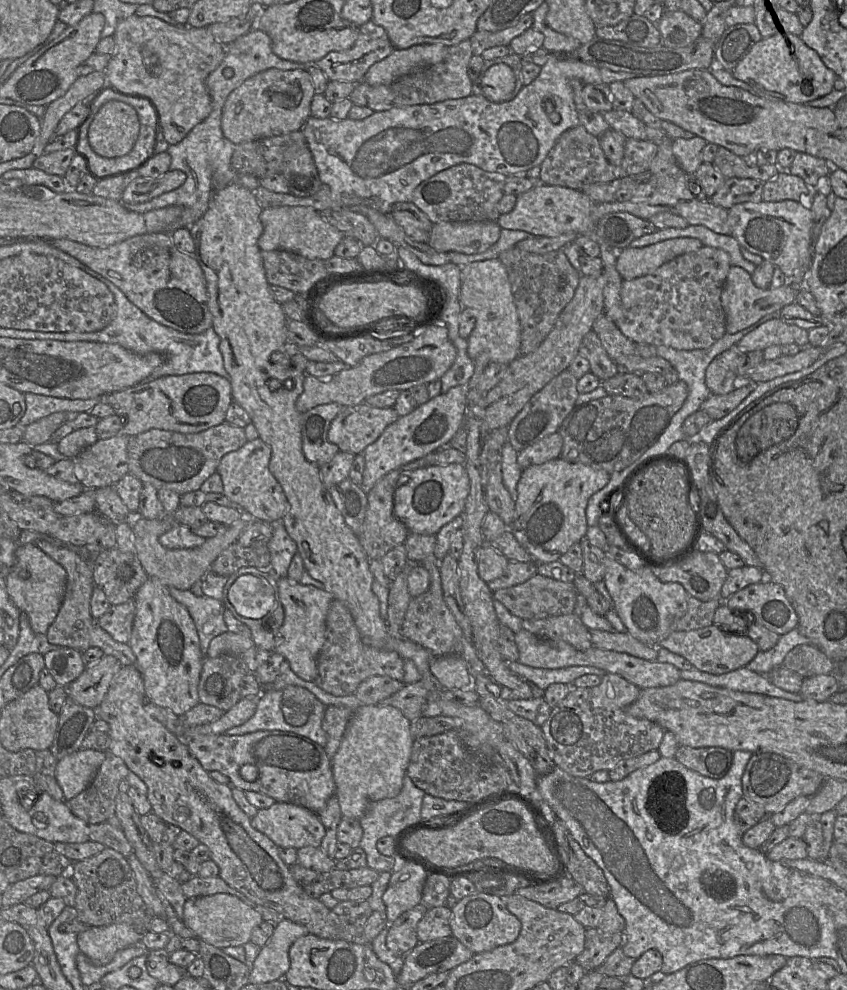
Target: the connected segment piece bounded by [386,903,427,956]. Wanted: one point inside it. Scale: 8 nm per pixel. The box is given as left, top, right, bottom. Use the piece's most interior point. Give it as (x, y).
(402, 933)

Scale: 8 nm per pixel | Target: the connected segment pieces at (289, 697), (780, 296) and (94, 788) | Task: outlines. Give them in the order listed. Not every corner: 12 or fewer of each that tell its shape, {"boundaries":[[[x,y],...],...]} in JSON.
{"boundaries":[[[286,686],[285,721],[303,726],[317,697],[308,689]],[[731,266],[722,291],[726,332],[796,302],[800,288],[758,288]],[[109,750],[89,786],[66,801],[88,825],[115,815],[129,769]]]}

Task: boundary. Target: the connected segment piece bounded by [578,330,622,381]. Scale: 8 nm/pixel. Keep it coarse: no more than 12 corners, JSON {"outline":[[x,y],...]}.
{"outline":[[593,330],[583,337],[578,354],[589,361],[600,381],[622,370],[610,359]]}

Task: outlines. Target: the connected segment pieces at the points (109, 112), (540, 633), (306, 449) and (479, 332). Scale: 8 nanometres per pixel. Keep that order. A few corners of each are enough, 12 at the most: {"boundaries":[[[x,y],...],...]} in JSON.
{"boundaries":[[[112,100],[94,116],[88,141],[101,157],[129,153],[136,110]],[[574,612],[523,619],[522,628],[578,650],[592,646],[589,629]],[[337,403],[301,414],[302,451],[318,467],[339,448],[328,441]],[[499,259],[461,268],[459,301],[476,318],[473,361],[510,364],[520,322]]]}

